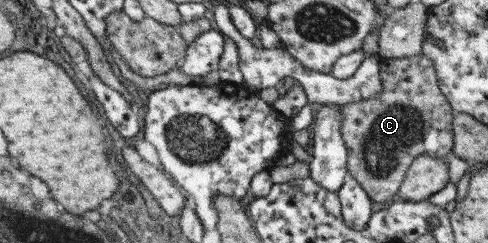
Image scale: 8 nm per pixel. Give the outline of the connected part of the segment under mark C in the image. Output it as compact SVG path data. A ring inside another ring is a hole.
M424 54L392 60L392 66L402 72L402 78L394 76L394 70L381 70L382 92L364 102L352 102L339 105L341 112L340 132L346 143L347 172L352 175L368 193L372 202L391 202L395 199L402 186L406 170L414 163L416 157L430 156L430 158L447 158L452 154L453 148L453 120L455 111L446 101L439 88L435 68L432 61ZM383 72L388 72L390 78L384 80Z

